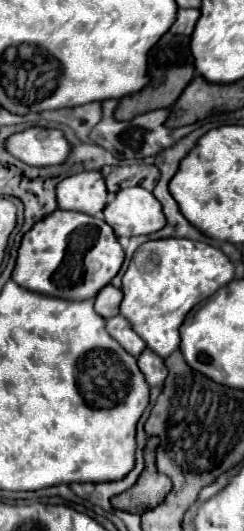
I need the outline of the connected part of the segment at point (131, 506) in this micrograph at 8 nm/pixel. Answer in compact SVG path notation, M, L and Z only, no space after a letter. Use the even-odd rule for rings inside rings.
M150 438L150 442L144 448L146 466L144 466L144 472L140 474L138 482L132 488L128 488L126 492L122 492L110 500L114 510L142 514L148 508L158 506L166 498L166 494L170 492L170 488L172 488L170 478L156 472L156 464L154 464L156 446L158 446L156 442L158 442L158 438Z

